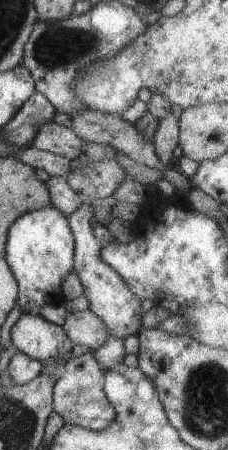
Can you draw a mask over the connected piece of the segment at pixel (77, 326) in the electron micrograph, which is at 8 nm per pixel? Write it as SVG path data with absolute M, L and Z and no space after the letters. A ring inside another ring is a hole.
M91 309L68 313L62 327L75 345L85 346L89 351L101 348L111 338L104 320Z

